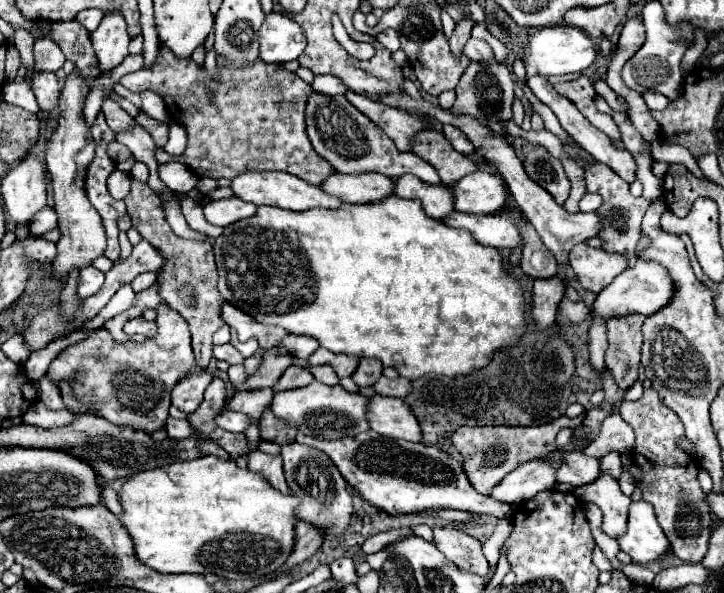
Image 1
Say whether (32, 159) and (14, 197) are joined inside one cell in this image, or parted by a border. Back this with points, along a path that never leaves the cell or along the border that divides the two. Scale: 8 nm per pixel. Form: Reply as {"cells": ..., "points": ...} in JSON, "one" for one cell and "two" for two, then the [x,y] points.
{"cells":"one","points":[[22,179]]}

